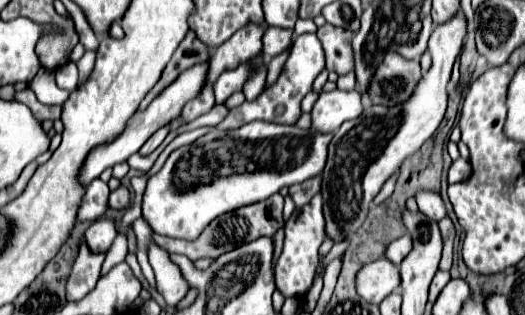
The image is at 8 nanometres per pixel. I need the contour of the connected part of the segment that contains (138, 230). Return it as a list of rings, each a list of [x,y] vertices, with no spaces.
[[[143,217],[133,223],[133,229],[135,229],[135,235],[137,235],[137,259],[139,259],[139,265],[141,265],[141,269],[143,269],[143,275],[145,275],[145,279],[147,279],[147,283],[149,283],[153,289],[157,289],[157,287],[155,287],[153,269],[151,269],[151,265],[149,265],[149,261],[147,261],[147,243],[151,241],[151,235],[153,235],[153,233],[151,233],[149,225],[143,221]]]

